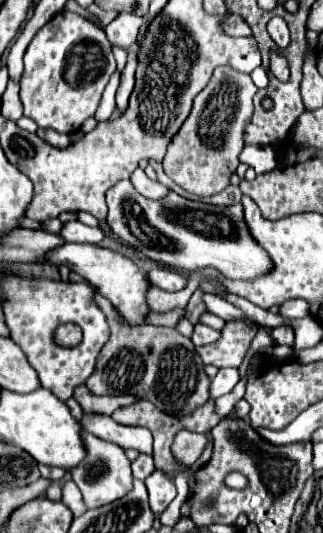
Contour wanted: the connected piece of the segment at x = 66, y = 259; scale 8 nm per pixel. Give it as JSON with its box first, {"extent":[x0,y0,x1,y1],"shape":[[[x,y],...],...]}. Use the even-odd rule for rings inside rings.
{"extent":[43,243,151,325],"shape":[[[65,243],[57,249],[53,249],[53,253],[47,253],[45,257],[49,257],[49,261],[43,261],[47,265],[67,265],[71,271],[79,273],[83,279],[87,279],[91,285],[95,285],[103,297],[107,297],[123,315],[123,319],[131,325],[139,325],[143,323],[143,317],[149,313],[147,303],[145,303],[145,289],[151,285],[147,279],[147,273],[143,269],[139,269],[129,257],[121,255],[121,253],[113,253],[109,249],[97,247],[97,245],[89,245],[89,243]]]}

